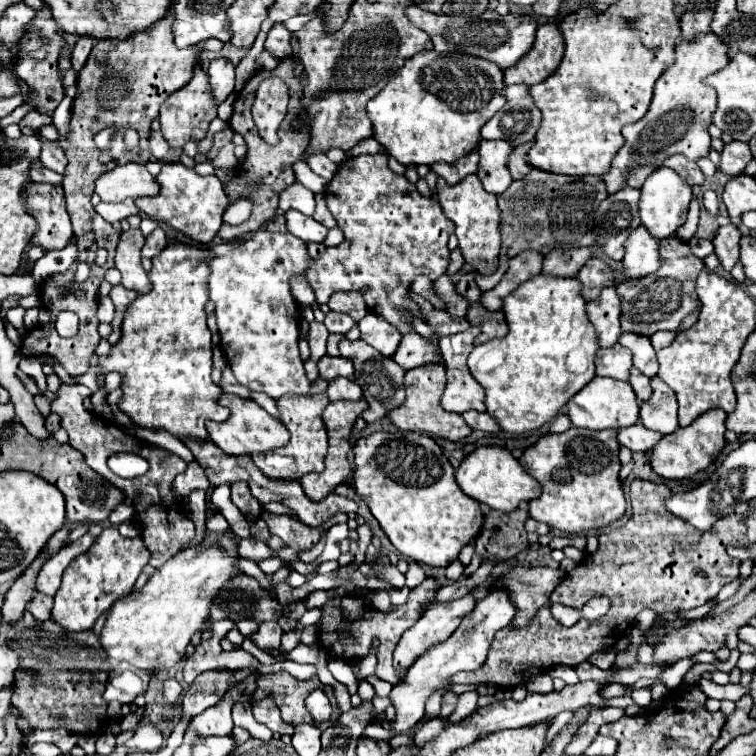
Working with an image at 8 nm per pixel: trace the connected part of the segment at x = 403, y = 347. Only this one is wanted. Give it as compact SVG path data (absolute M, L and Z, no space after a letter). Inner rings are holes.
M411 331L401 339L401 345L399 345L397 353L393 355L393 361L399 363L405 371L409 371L413 367L437 361L437 355L435 355L435 347L431 341L427 341L425 337L419 337L417 333Z

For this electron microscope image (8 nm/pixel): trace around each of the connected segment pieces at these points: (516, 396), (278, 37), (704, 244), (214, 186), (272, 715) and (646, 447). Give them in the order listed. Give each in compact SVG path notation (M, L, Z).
M543 275L525 281L503 301L501 309L505 313L509 333L503 339L477 345L469 355L469 371L485 389L487 413L503 431L525 433L543 427L577 391L581 391L595 377L595 353L599 343L595 341L595 331L587 321L585 305L587 303L583 303L581 285L575 277L561 279Z
M277 23L267 35L265 49L275 57L275 59L287 59L293 57L293 47L291 47L291 33L285 29L285 25Z
M693 237L691 241L689 241L689 247L691 247L691 251L697 255L697 257L707 257L711 251L713 251L713 243L709 241L709 239L697 239L697 237Z
M181 163L163 165L161 173L157 175L157 181L161 185L161 193L157 197L135 199L135 205L141 209L141 213L145 213L157 223L167 223L169 227L185 233L197 243L209 243L217 235L223 223L223 213L229 205L229 197L223 191L223 183L215 175L201 177Z
M271 697L263 699L263 701L257 701L253 703L253 715L259 723L267 725L271 731L277 731L281 735L293 735L293 727L285 721L281 721L281 715L279 715L279 709L275 705L275 701Z
M641 423L619 429L619 443L629 447L635 453L647 453L655 447L655 443L661 439L661 433L651 431L647 427L643 427Z

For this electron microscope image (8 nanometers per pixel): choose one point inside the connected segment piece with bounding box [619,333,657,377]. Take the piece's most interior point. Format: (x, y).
(643, 353)

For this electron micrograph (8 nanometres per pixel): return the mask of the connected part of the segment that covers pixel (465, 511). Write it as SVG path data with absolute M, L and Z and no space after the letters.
M371 433L369 437L361 437L355 443L353 453L357 465L353 473L355 491L367 503L385 535L393 541L395 549L405 557L411 557L421 565L447 567L457 559L459 551L481 533L481 505L459 489L455 481L455 469L451 467L449 459L443 455L443 449L435 443L435 439L427 437L425 433Z

